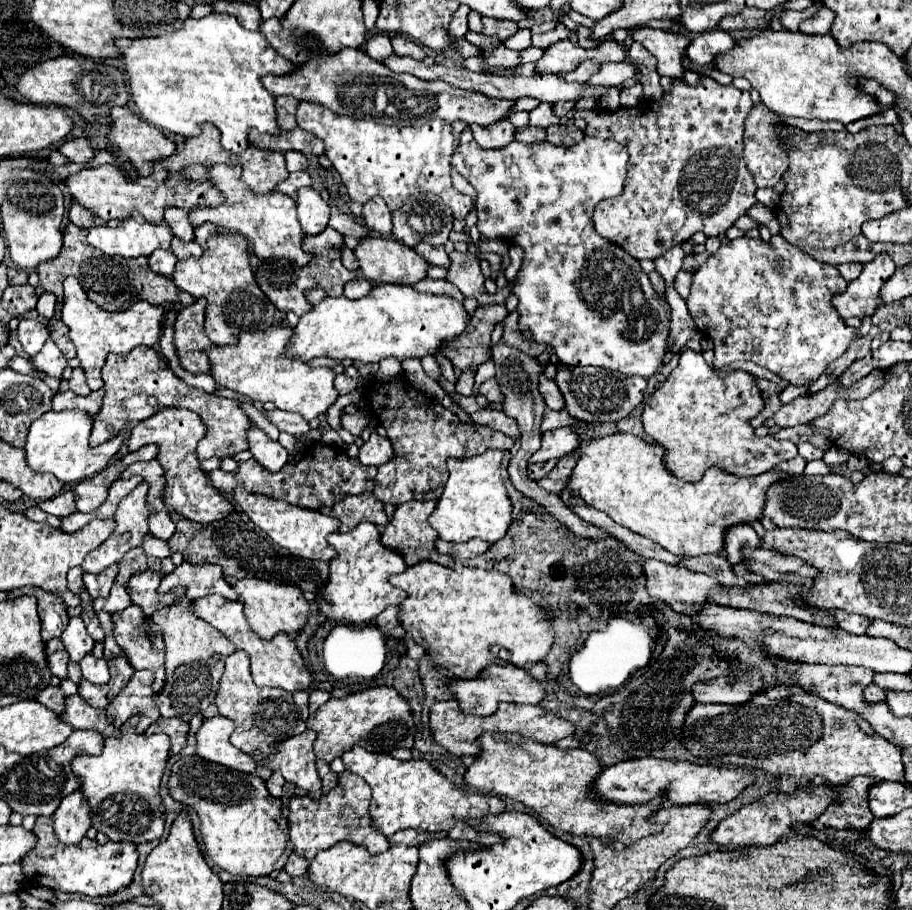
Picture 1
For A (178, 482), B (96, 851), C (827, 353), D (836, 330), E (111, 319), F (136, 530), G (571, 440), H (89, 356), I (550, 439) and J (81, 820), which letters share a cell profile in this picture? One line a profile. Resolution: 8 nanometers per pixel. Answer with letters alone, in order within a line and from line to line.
A
B
C D
E H
F
G I
J

